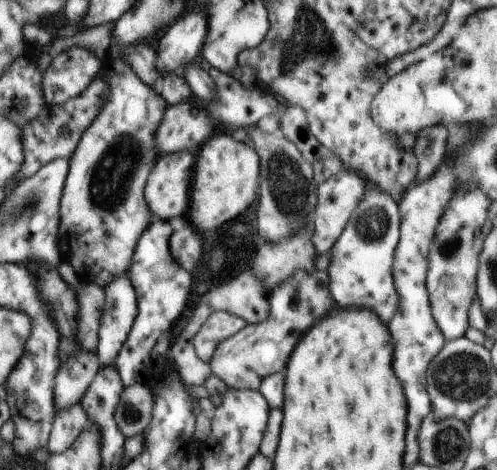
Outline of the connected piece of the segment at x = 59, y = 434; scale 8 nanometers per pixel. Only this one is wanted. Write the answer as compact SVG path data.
M78 403L68 410L56 410L53 420L52 434L50 434L48 448L63 453L72 446L78 434L88 426L87 412Z

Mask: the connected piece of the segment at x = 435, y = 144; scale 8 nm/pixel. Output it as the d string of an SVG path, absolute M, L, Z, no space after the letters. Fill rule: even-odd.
M442 124L430 126L430 128L425 128L417 133L417 142L413 153L418 158L419 171L412 186L430 180L434 176L438 166L442 164L442 158L445 158L447 135L448 132Z

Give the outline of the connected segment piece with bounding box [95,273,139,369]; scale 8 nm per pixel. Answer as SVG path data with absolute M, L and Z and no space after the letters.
M128 273L113 279L104 290L106 300L95 352L100 369L115 366L116 357L139 313L137 294Z

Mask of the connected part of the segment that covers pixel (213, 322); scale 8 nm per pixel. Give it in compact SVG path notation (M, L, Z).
M218 311L202 325L195 337L195 351L205 363L209 363L213 357L216 347L223 340L230 338L237 332L240 332L247 322L232 313L226 311Z

